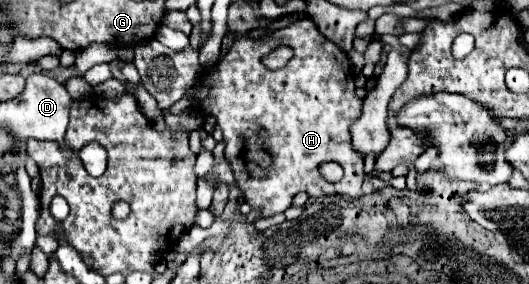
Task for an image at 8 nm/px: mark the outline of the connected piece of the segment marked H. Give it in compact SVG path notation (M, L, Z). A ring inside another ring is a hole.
M310 18L296 20L282 30L276 30L270 38L252 38L248 34L236 36L226 48L226 52L220 56L220 60L206 70L206 74L198 80L198 84L194 84L192 90L188 90L188 96L192 98L194 110L216 118L220 130L224 132L226 160L239 156L239 165L251 170L248 174L236 176L236 184L244 200L260 212L260 218L282 214L286 208L292 206L292 198L298 192L308 192L310 198L318 198L324 194L344 194L350 198L364 196L364 158L354 152L348 132L348 126L360 116L362 110L362 100L354 94L352 64L348 54L340 50L334 42L330 42ZM280 46L290 46L294 50L294 56L284 68L272 72L264 68L262 58ZM252 150L264 150L271 156L272 161L267 159L264 165L248 161L244 152ZM324 162L338 162L344 168L344 178L340 182L326 182L318 172Z

